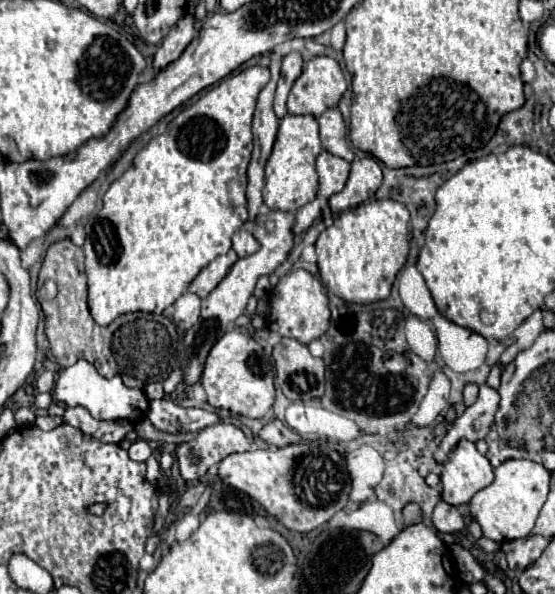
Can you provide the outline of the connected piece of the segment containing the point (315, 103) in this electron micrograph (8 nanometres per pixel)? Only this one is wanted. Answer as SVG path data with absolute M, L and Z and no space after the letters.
M320 55L310 59L302 75L294 81L288 95L288 113L292 115L322 115L322 111L336 107L346 91L346 79L336 59Z

